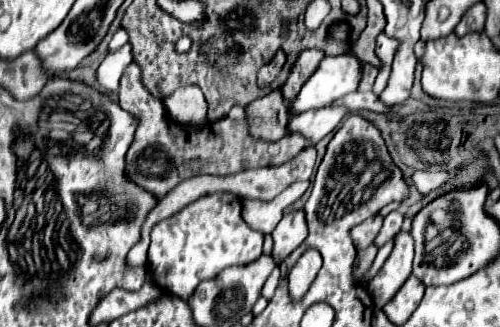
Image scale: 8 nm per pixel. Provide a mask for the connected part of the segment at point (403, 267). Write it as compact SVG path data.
M400 231L396 235L394 251L386 259L386 263L378 271L378 275L368 283L368 291L370 291L372 301L374 301L374 311L382 311L382 307L396 295L396 291L410 277L412 257L414 257L412 235Z

